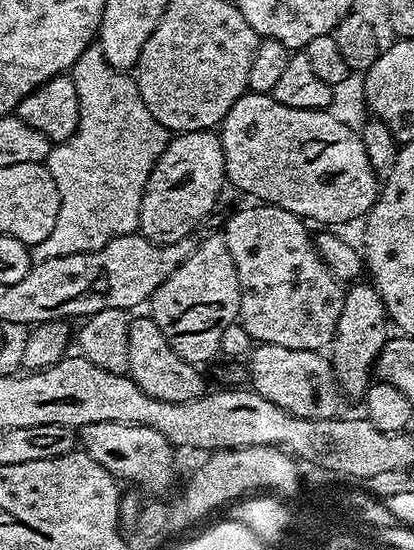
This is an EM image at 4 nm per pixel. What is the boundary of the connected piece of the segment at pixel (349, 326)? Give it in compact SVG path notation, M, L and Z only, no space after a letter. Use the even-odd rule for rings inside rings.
M357 282L350 288L353 289L344 293L345 301L337 323L337 335L333 337L331 345L331 363L333 375L337 377L342 393L346 397L361 398L371 383L371 373L377 363L377 356L381 353L381 347L390 339L391 321L383 298L372 283Z

